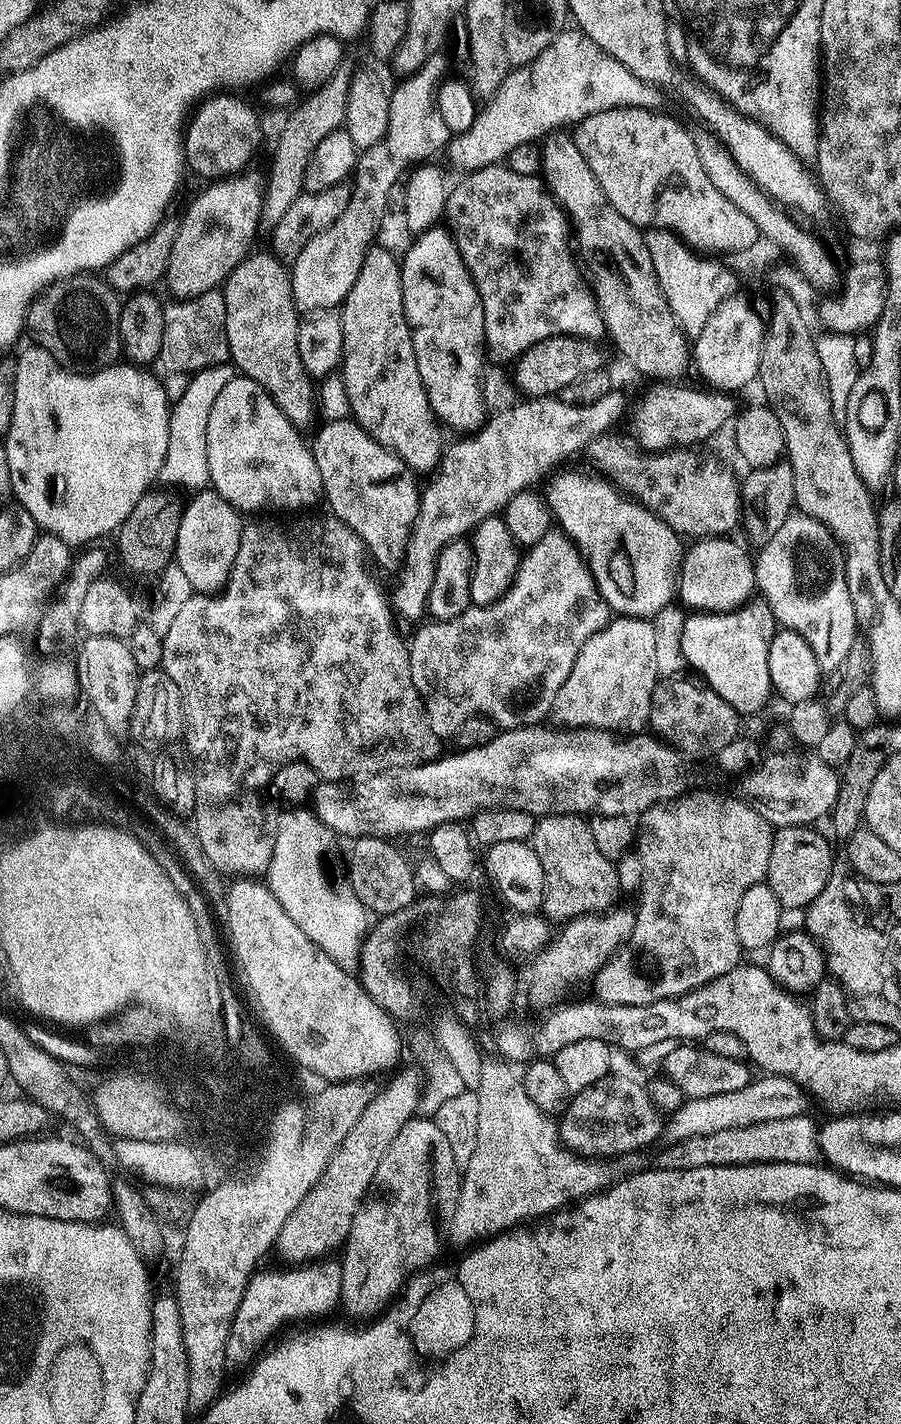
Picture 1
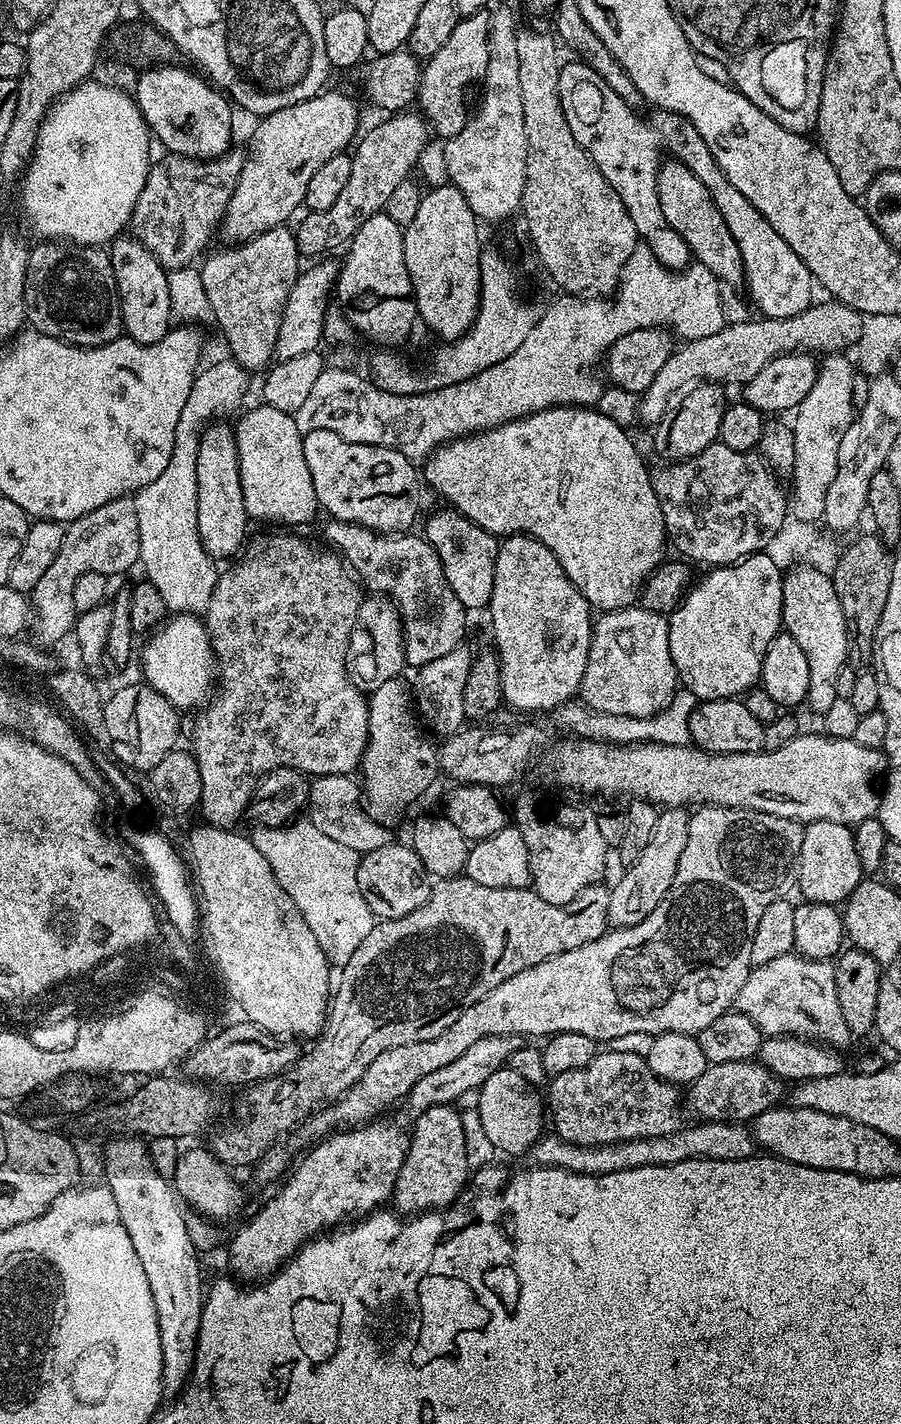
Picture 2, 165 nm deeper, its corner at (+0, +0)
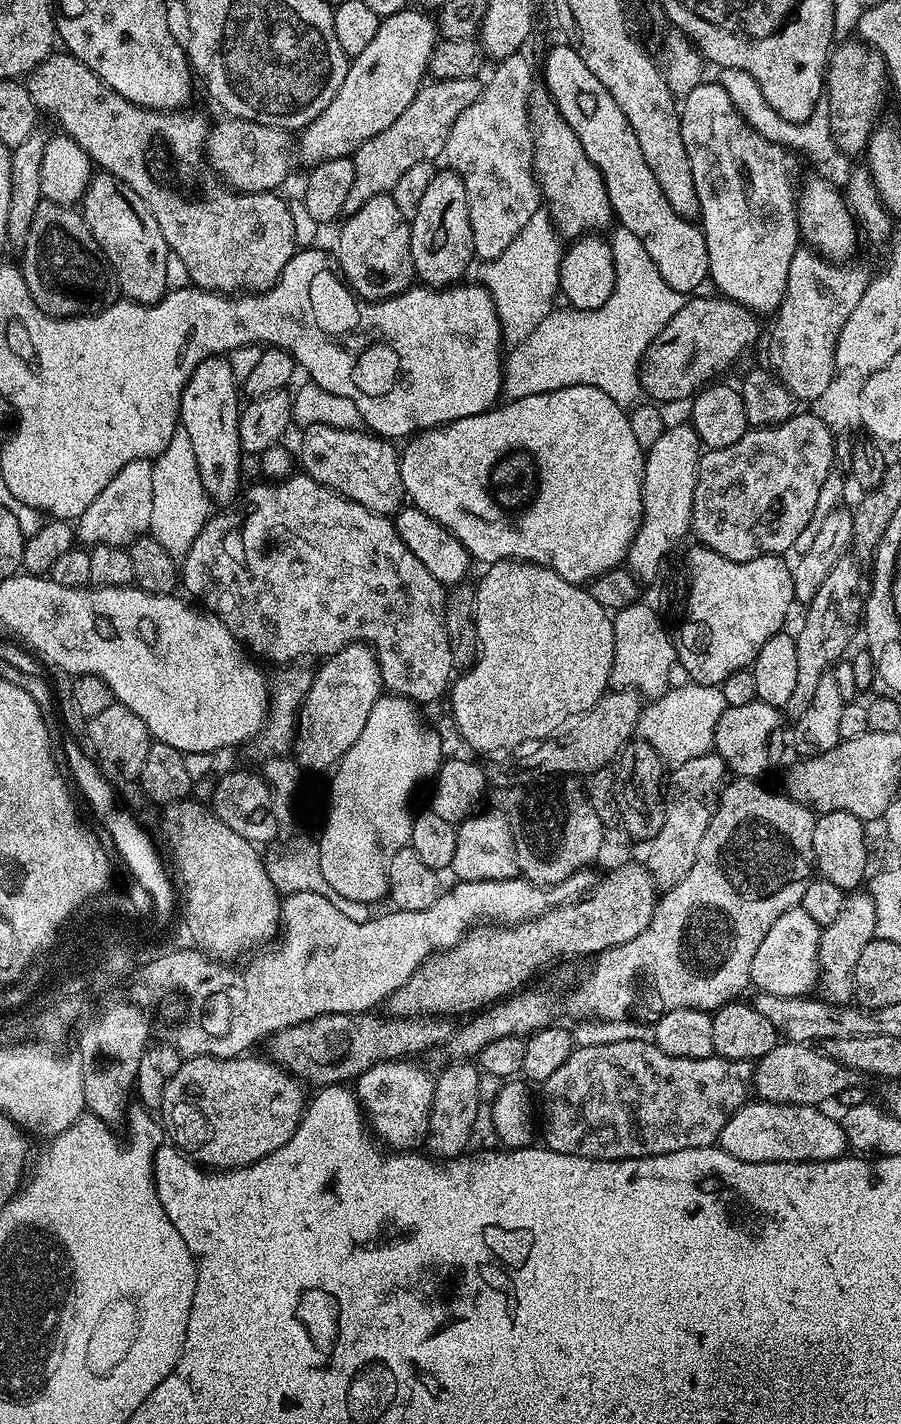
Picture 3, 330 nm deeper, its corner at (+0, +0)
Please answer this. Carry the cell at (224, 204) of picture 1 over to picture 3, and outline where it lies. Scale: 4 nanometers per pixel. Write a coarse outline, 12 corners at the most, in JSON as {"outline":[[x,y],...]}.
{"outline":[[409,6],[351,57],[298,160],[351,157],[426,83],[437,21]]}

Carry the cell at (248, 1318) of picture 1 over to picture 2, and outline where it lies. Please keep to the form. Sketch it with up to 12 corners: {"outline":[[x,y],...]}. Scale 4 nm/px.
{"outline":[[407,1127],[316,1142],[233,1236],[237,1281],[391,1201]]}

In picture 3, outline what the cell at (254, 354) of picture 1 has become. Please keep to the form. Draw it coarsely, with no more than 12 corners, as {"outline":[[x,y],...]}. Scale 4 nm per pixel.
{"outline":[[64,50],[39,111],[150,210],[195,287],[247,294],[295,256],[289,201],[206,159],[210,123],[122,98]]}

